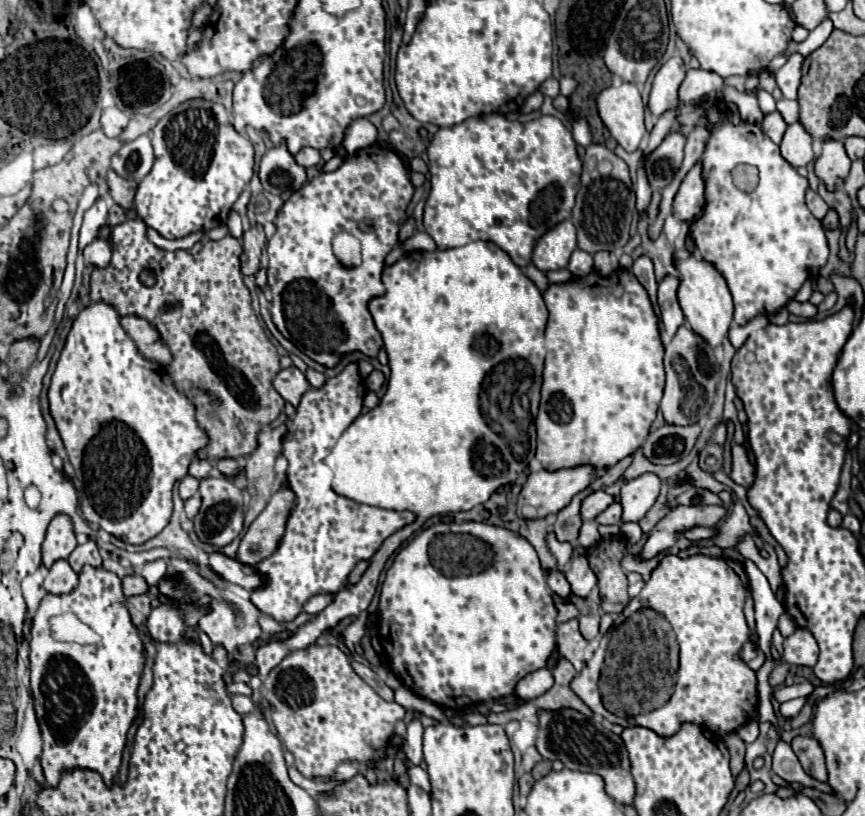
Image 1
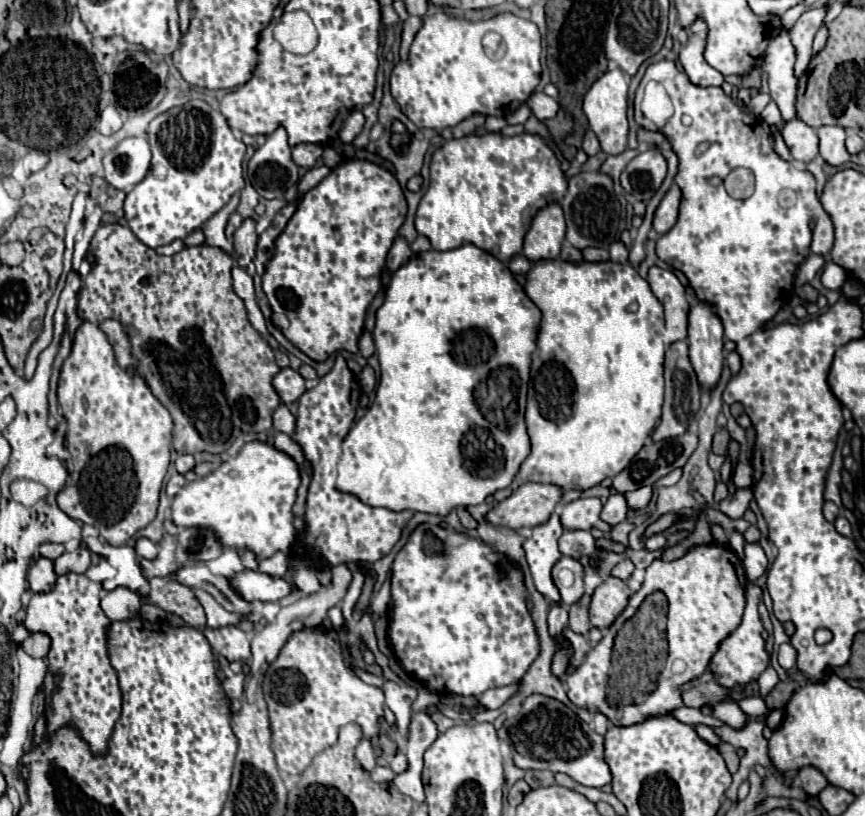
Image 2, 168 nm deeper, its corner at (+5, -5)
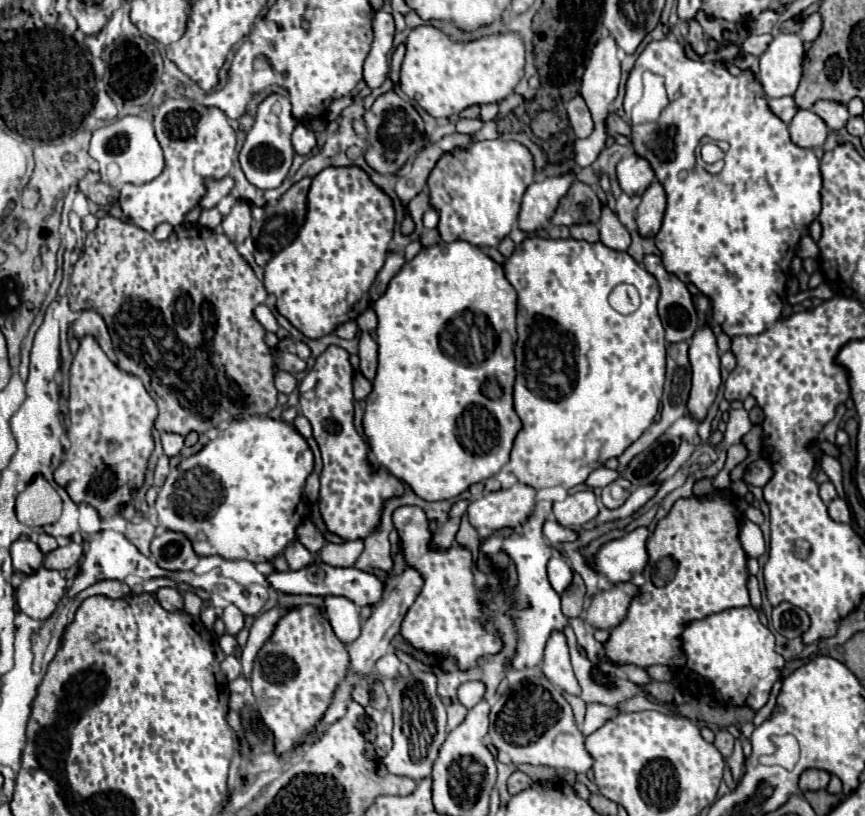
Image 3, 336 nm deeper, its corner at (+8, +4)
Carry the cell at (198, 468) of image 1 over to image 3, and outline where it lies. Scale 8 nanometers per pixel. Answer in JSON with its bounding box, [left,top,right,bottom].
[162,434,184,458]

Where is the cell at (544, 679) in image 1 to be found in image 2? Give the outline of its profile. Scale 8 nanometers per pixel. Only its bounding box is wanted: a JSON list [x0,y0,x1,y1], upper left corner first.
[477,685,517,709]

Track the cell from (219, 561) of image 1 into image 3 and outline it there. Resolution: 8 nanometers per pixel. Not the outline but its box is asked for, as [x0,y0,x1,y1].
[266,562,384,606]

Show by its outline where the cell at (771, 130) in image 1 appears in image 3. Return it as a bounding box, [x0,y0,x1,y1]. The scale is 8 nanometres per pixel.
[760,34,802,98]

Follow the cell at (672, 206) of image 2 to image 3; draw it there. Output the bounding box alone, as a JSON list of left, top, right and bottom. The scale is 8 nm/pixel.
[636,182,666,238]

